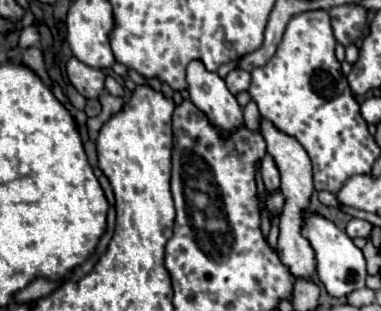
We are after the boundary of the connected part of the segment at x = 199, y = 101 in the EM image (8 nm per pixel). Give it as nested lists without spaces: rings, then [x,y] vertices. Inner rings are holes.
[[[199,59],[187,65],[187,87],[189,99],[207,113],[209,121],[221,127],[223,133],[231,133],[241,125],[243,109],[235,95],[229,93],[225,81],[217,73],[207,71]]]

